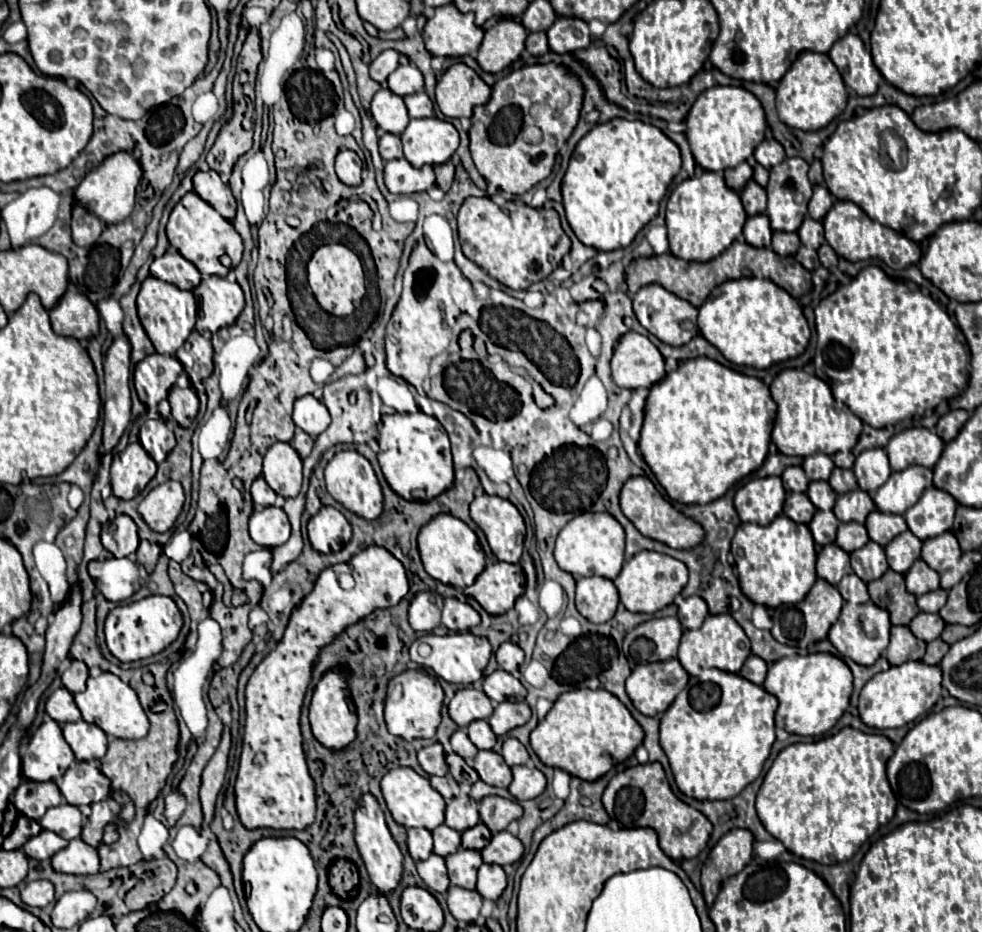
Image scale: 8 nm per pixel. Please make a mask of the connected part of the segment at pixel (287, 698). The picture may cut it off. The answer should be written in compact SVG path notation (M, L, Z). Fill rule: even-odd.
M368 546L360 554L356 554L348 564L336 564L326 568L310 594L304 596L304 600L294 608L290 624L284 632L284 638L278 642L278 646L260 662L260 666L254 670L254 674L248 680L246 686L246 726L242 740L242 756L240 756L240 768L236 778L236 808L240 822L248 830L258 828L274 828L274 830L304 830L314 822L316 814L316 788L314 780L308 772L306 756L302 750L302 734L300 734L300 710L304 704L306 688L312 680L314 664L318 662L320 650L328 644L332 644L348 626L360 622L368 614L372 614L378 608L390 608L396 606L404 596L408 594L408 578L406 570L400 560L396 560L386 548L380 546ZM350 572L356 580L356 586L352 590L342 590L338 586L338 574ZM262 752L266 756L266 762L262 766L254 764L254 756Z

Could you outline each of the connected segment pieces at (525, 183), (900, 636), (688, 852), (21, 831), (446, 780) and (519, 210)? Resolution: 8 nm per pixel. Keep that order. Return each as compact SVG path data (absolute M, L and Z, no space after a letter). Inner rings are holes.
M526 64L492 86L492 96L486 104L476 106L470 126L470 152L478 172L486 182L510 194L524 194L534 184L544 180L554 166L560 144L574 132L586 88L582 80L566 64ZM526 126L536 126L542 132L540 142L522 138Z
M892 626L890 646L886 648L886 658L890 664L898 666L908 660L922 660L926 652L926 642L918 640L908 626Z
M660 762L638 764L616 772L602 794L602 804L608 816L624 828L654 828L662 850L672 860L686 860L698 856L706 848L706 842L712 832L710 820L700 810L688 806L674 796Z
M18 816L18 822L14 824L14 830L6 836L2 848L4 850L18 850L22 848L30 838L42 832L42 826L36 820L30 820L26 816Z
M430 776L430 782L432 782L432 788L438 790L446 800L458 796L458 792L460 792L458 784L452 776L442 776L442 778L440 776Z
M470 196L460 206L456 218L464 256L512 290L526 290L530 284L550 276L570 250L570 238L564 234L560 220L558 224L552 224L552 236L548 234L550 214L544 208L532 208L522 202L506 202L500 206L488 196Z

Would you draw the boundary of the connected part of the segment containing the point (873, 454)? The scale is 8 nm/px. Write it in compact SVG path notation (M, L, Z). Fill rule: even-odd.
M884 448L864 450L854 462L854 474L858 486L866 492L876 492L890 476L890 462Z

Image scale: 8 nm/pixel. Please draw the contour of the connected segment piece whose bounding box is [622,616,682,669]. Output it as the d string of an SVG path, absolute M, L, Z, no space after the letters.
M666 616L666 618L652 618L648 622L638 624L626 634L622 651L626 654L631 669L636 666L635 661L631 658L628 648L636 638L648 638L656 644L656 654L660 660L670 660L676 656L680 638L682 638L682 626L676 616Z

